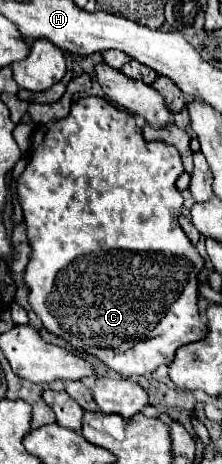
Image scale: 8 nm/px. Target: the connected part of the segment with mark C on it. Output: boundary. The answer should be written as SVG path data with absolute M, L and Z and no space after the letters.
M86 96L86 98L78 98L72 104L72 110L66 116L66 120L48 122L34 130L34 134L30 138L28 164L16 180L18 182L18 202L24 210L26 234L28 234L28 242L32 248L30 262L28 262L26 274L24 274L24 282L30 290L28 302L30 302L34 314L42 320L44 328L50 334L66 340L72 348L98 358L102 364L106 364L114 372L120 372L124 378L128 378L132 374L150 374L160 364L170 364L180 346L196 342L206 334L206 324L200 322L198 306L196 306L198 272L202 270L204 262L178 224L182 196L176 188L176 180L182 176L182 172L184 172L184 168L182 168L180 152L176 152L176 148L172 144L162 142L162 140L146 142L142 136L142 130L134 124L132 114L124 112L118 106L112 106L104 98Z

